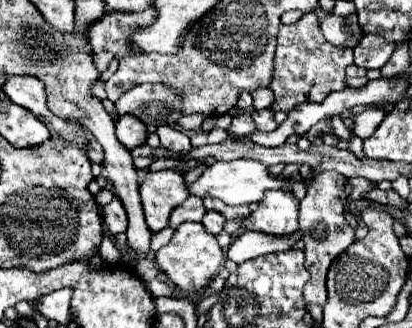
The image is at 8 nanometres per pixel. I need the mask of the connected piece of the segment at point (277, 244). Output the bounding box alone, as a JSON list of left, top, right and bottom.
[226,231,302,263]

